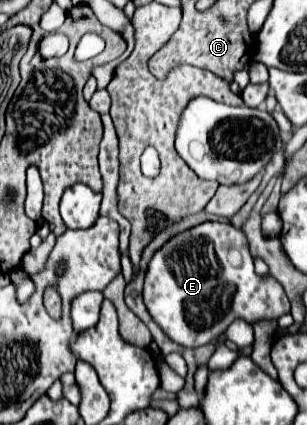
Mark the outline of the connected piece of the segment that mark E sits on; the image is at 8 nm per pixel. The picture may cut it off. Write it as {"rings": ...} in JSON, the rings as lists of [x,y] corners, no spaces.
{"rings":[[[220,221],[176,235],[152,257],[144,281],[144,303],[162,331],[182,347],[202,347],[218,339],[236,319],[256,323],[290,313],[282,285],[272,275],[264,279],[256,275],[244,233]]]}

